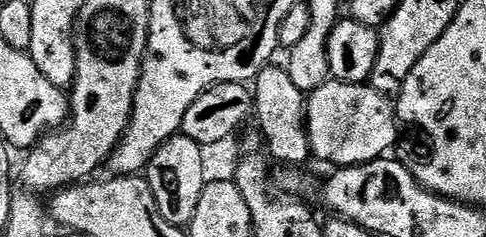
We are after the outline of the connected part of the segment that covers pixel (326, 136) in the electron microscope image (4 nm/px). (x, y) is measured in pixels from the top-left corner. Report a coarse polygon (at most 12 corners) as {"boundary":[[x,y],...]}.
{"boundary":[[327,81],[306,100],[316,160],[381,159],[396,107],[366,83]]}

